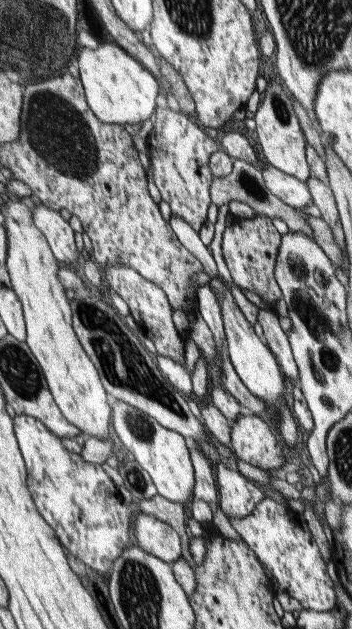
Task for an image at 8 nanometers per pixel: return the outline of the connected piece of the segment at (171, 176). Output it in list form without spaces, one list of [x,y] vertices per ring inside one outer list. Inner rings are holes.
[[[160,106],[152,114],[152,130],[148,132],[146,146],[150,158],[150,174],[152,182],[160,192],[160,200],[164,200],[172,210],[172,220],[192,226],[192,230],[202,230],[202,222],[206,218],[208,206],[208,186],[212,180],[212,172],[208,170],[208,156],[216,154],[216,140],[208,138],[200,128],[196,128],[188,116],[184,116],[174,106]]]

